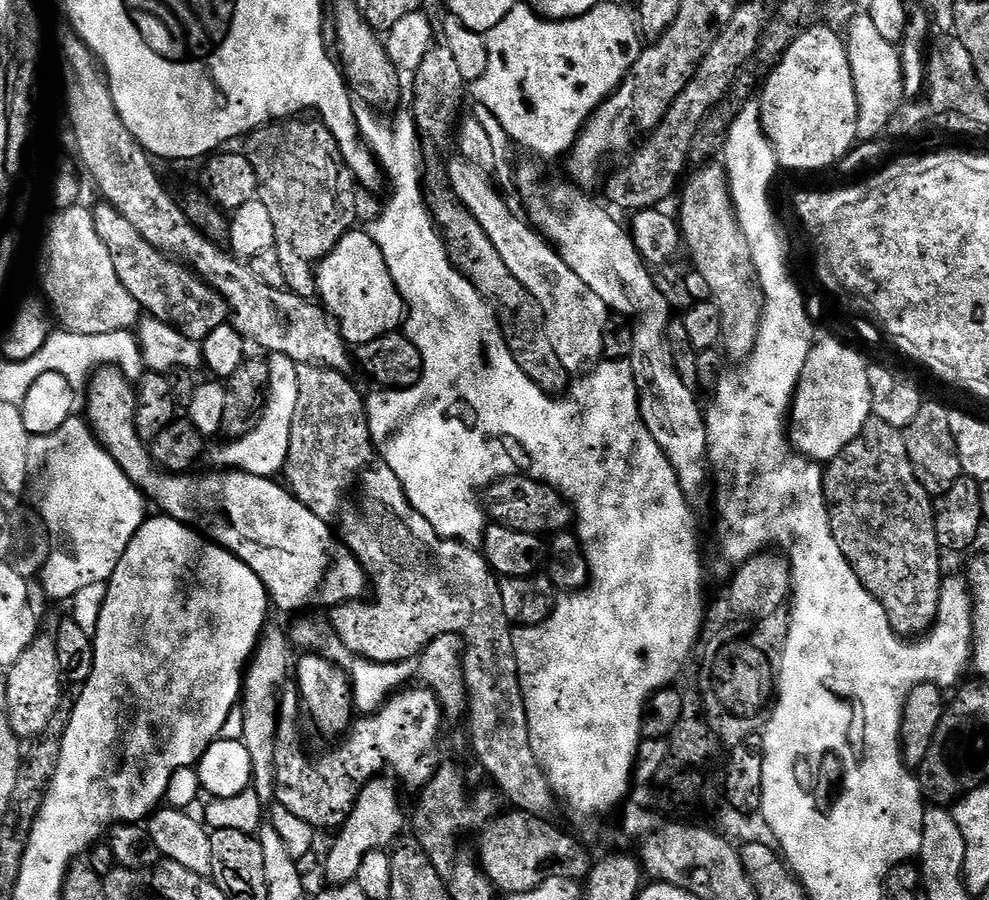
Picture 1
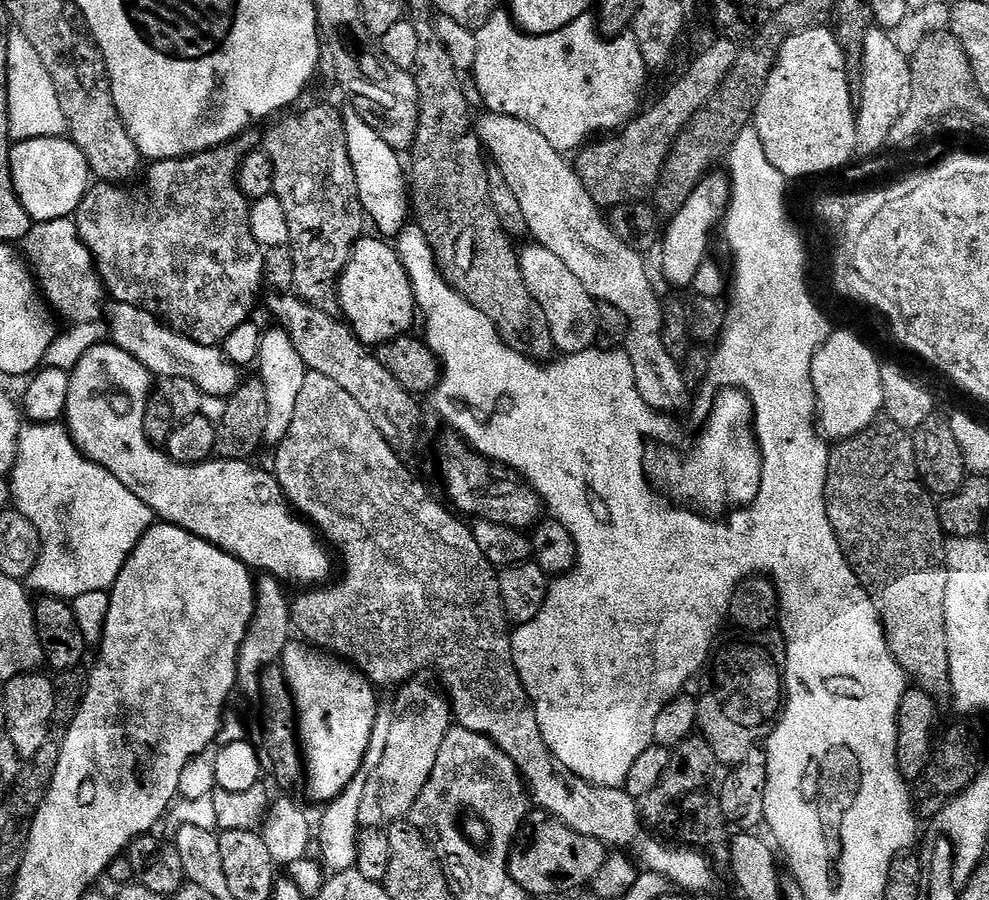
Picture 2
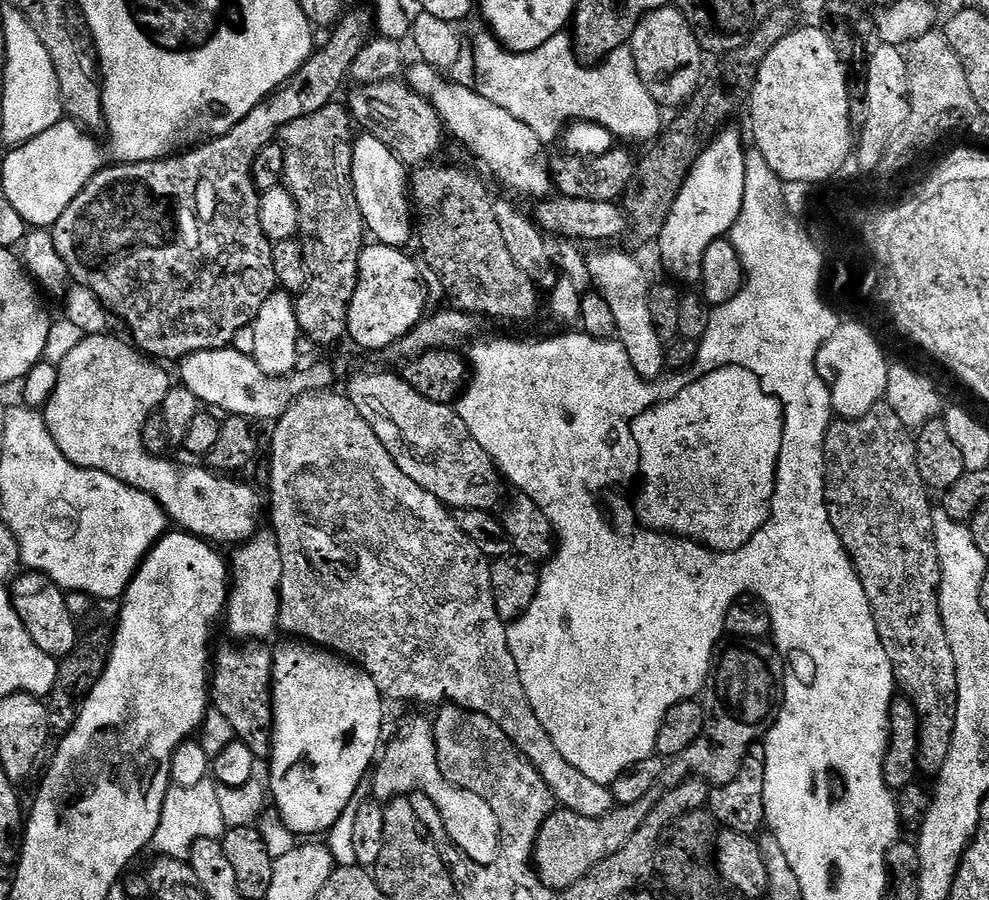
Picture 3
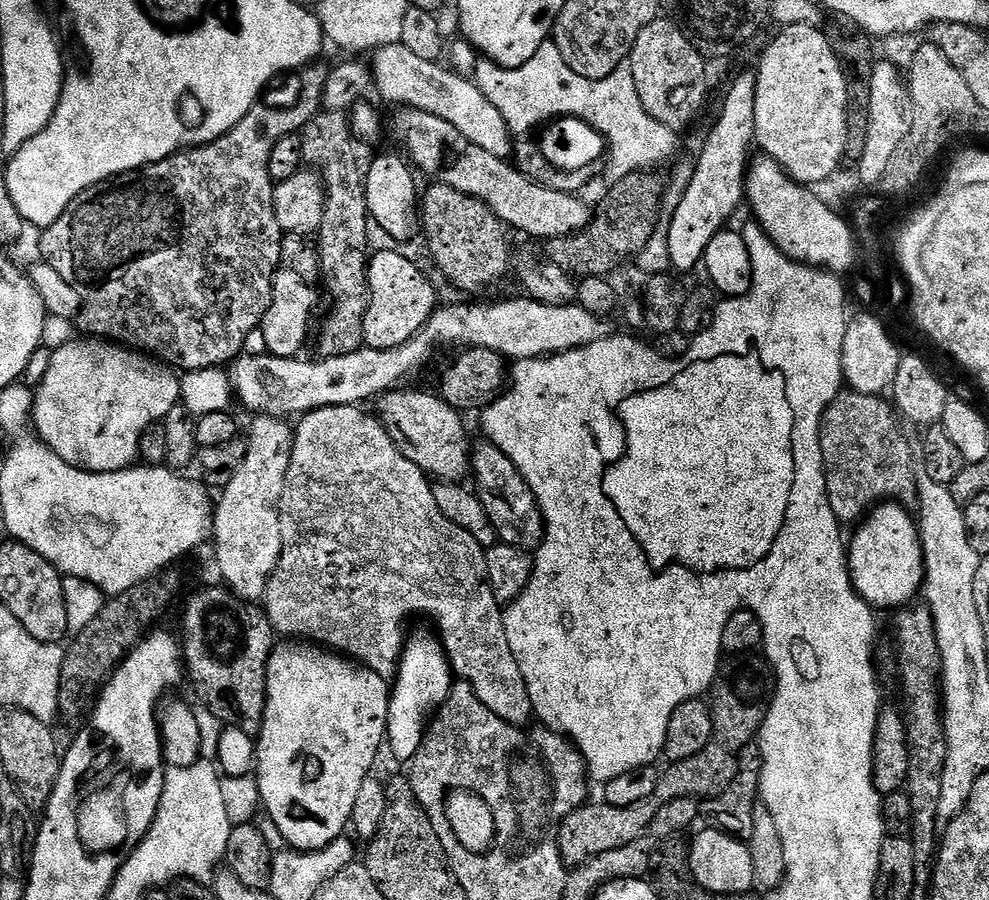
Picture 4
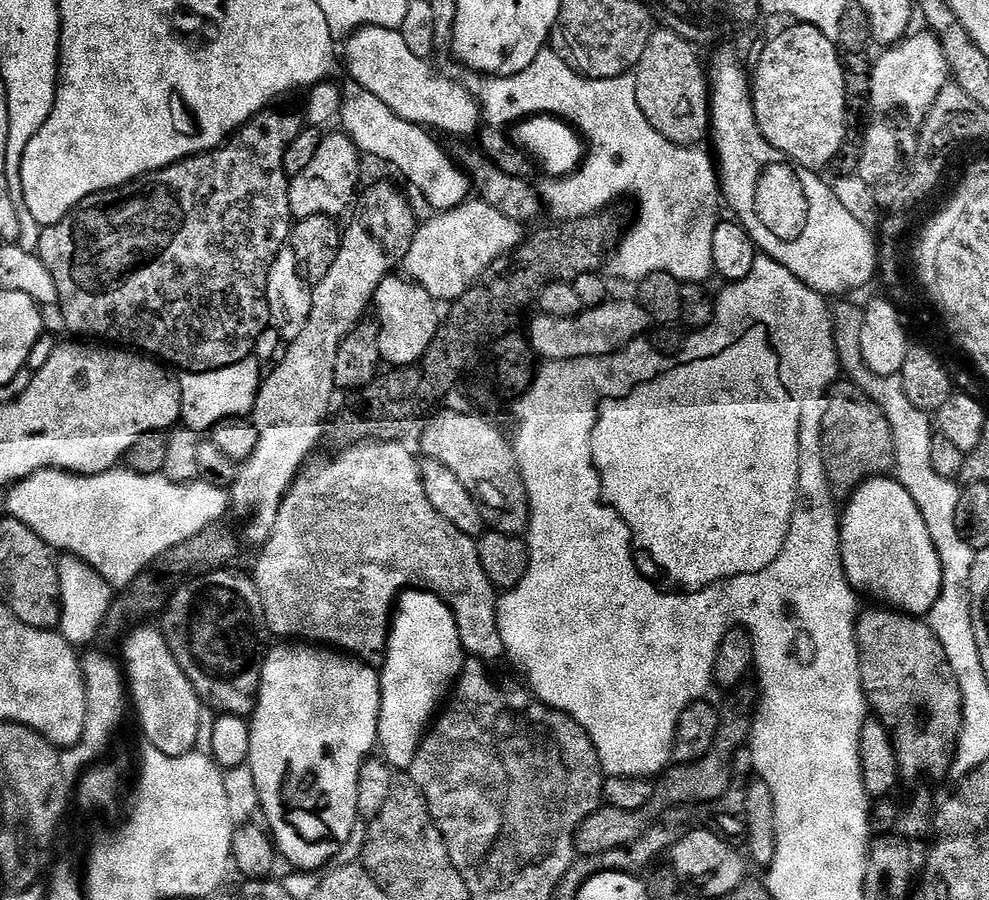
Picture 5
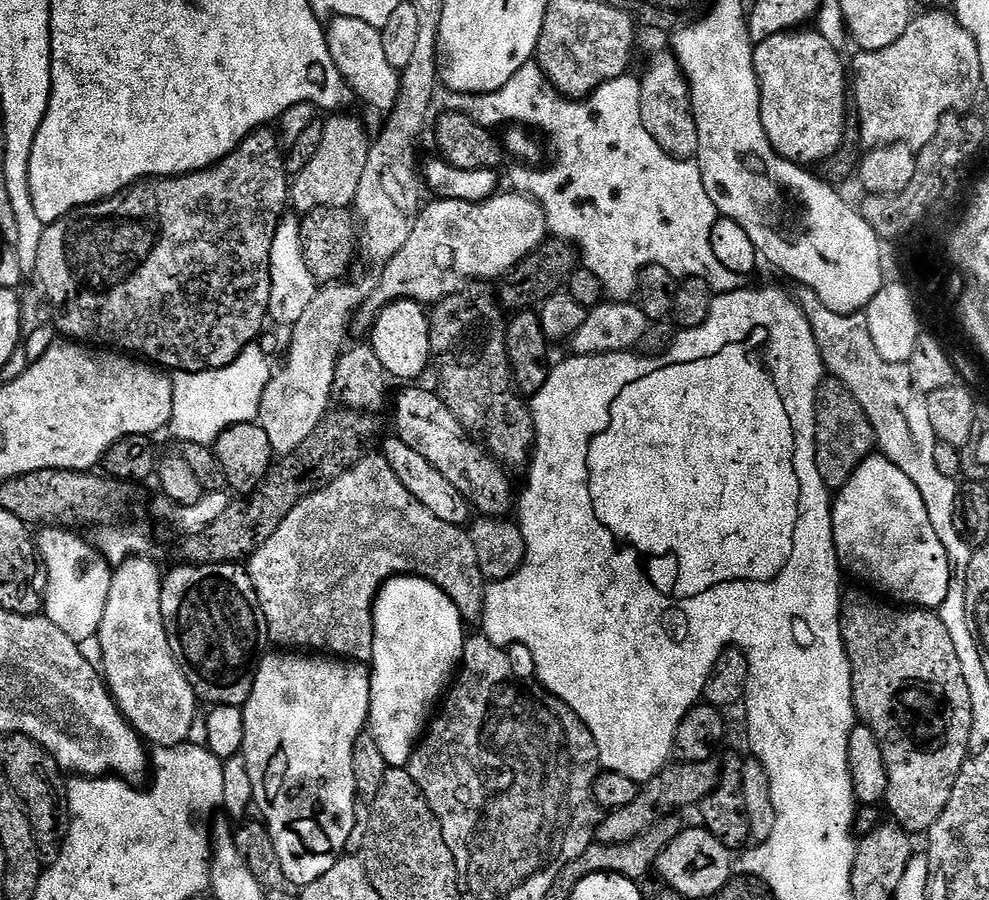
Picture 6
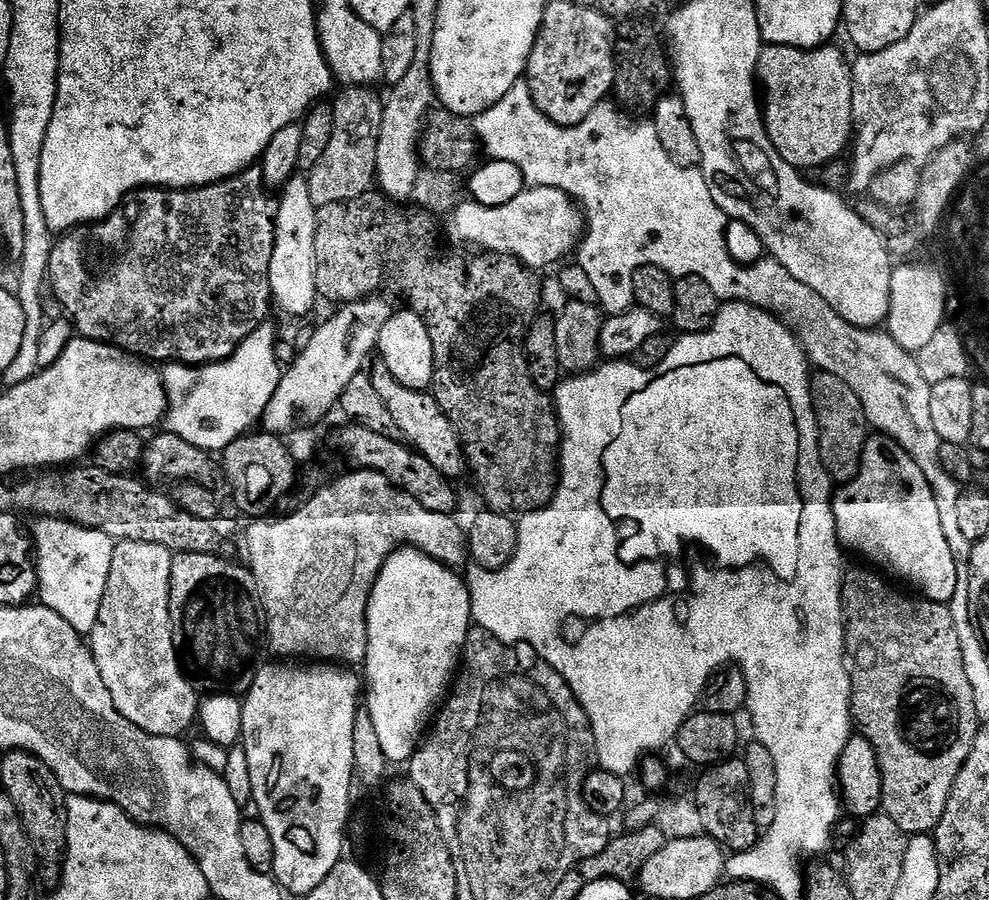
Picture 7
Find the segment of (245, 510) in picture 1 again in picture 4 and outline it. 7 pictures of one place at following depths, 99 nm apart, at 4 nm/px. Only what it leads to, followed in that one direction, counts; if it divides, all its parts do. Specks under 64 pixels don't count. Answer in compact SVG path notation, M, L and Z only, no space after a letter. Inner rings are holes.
M73 338L66 346L53 351L50 358L50 370L46 370L46 378L42 378L42 382L35 385L34 399L32 401L34 431L44 441L44 445L47 448L54 450L54 454L58 454L58 458L62 458L70 466L82 469L83 472L117 472L123 468L131 468L137 463L140 454L142 430L146 430L151 424L161 423L171 408L181 403L180 382L181 377L169 365L139 350L133 351L133 349L121 346L111 340Z

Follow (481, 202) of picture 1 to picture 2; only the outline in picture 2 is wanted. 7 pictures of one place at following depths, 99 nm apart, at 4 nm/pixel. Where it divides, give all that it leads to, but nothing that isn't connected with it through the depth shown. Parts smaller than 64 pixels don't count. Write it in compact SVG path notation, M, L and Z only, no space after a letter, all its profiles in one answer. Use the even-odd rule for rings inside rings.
M529 243L529 248L520 248L518 257L520 260L520 270L526 290L534 294L534 302L542 306L542 314L546 314L546 322L550 322L550 338L552 347L557 353L567 354L570 352L585 352L593 347L598 340L598 304L574 278L572 273L562 258L557 258L555 254L550 254L540 244Z

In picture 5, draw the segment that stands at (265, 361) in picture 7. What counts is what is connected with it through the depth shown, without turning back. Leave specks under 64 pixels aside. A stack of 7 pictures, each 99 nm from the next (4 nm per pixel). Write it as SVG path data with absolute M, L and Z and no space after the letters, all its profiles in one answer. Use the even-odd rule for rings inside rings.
M249 358L213 372L183 373L178 380L183 427L197 434L204 434L233 418L247 417L260 394L262 371L259 367L261 365L255 359Z

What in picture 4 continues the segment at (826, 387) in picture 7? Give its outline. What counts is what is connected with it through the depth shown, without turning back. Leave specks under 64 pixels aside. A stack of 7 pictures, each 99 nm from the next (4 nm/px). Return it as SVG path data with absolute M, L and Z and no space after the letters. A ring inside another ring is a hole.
M844 390L828 403L828 408L820 420L820 449L824 459L824 477L830 510L834 510L841 525L855 525L863 521L866 513L881 502L895 502L905 506L916 504L918 456L903 427L905 428L905 425L895 407L883 395L871 396Z

